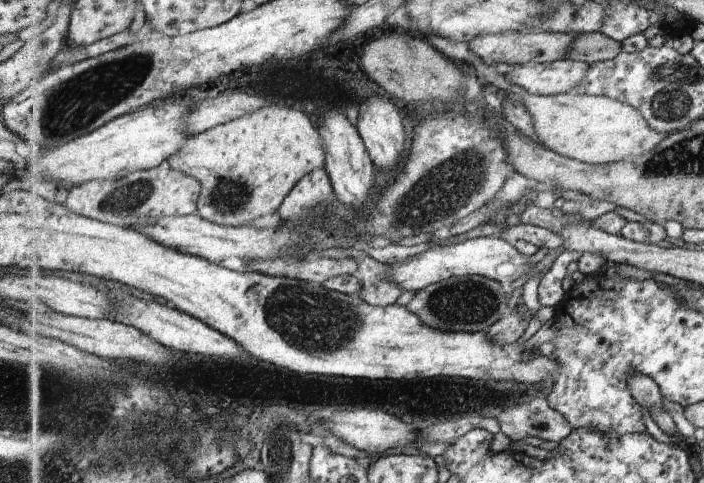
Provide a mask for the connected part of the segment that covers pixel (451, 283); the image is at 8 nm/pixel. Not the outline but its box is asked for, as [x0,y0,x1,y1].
[407,275,509,332]

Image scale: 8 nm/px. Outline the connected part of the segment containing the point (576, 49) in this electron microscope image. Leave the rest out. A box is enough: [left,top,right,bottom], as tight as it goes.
[567,31,621,66]

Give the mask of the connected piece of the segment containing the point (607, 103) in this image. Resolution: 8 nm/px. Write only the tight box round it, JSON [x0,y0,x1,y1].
[519,90,671,165]

